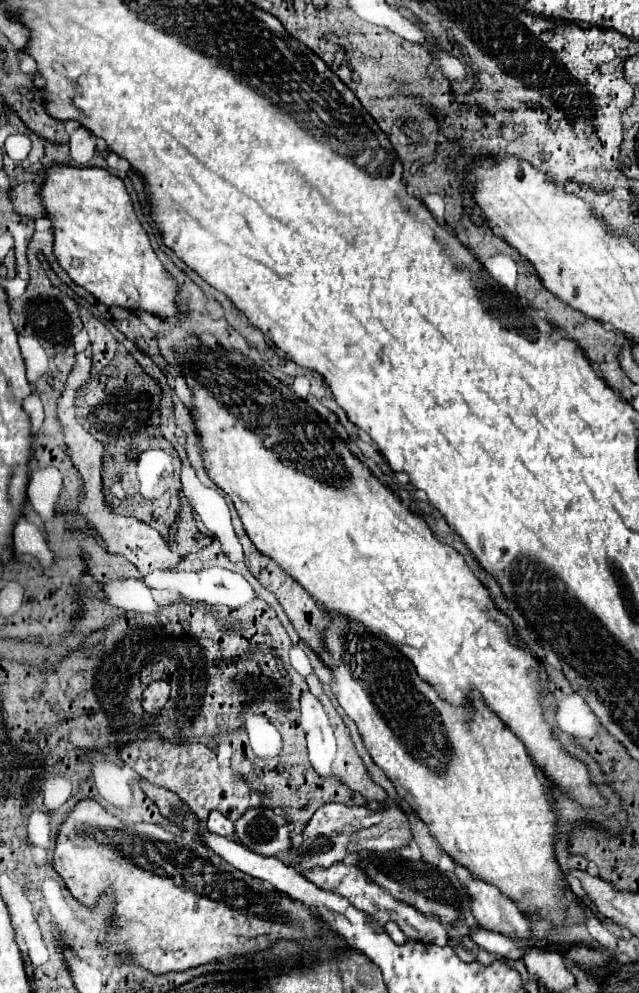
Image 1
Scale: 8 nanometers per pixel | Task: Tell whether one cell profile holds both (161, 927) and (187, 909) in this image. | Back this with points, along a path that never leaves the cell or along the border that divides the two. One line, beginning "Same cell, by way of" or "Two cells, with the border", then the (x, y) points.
Same cell, by way of (178, 927)

